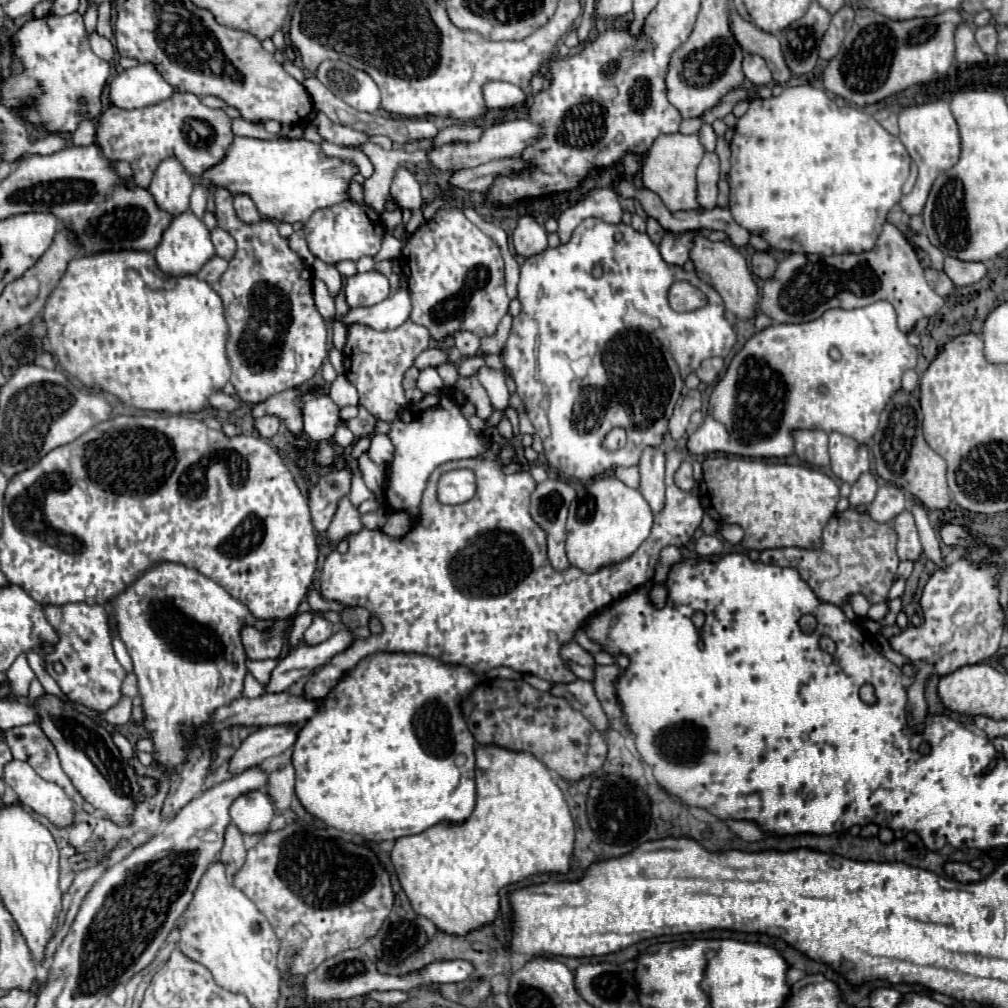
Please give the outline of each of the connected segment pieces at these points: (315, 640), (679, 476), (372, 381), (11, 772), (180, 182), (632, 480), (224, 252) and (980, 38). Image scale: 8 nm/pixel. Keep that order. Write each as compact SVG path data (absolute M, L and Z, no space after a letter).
M314 617L312 625L304 631L304 643L318 645L318 643L326 641L330 635L332 635L332 623L322 619L322 617Z
M682 461L682 465L680 465L680 469L676 471L676 475L674 475L674 481L676 481L676 485L682 489L682 491L692 491L692 489L696 489L696 481L694 481L694 477L692 477L692 463L690 461Z
M406 321L394 331L376 331L362 325L348 327L348 341L344 347L344 369L348 381L358 389L360 405L380 421L392 421L406 407L402 377L412 367L418 353L430 347L430 333L426 327Z
M10 761L4 769L4 781L14 789L20 803L44 815L56 827L74 825L76 803L56 783L44 781L28 763Z
M168 157L154 171L148 189L154 201L158 201L158 207L166 209L166 213L176 217L178 213L184 213L188 209L192 187L194 187L192 177L184 171L184 167L174 157Z
M618 467L618 469L616 469L616 477L618 477L622 483L626 483L626 485L630 485L630 487L634 487L634 489L640 487L638 467Z
M212 229L212 241L214 241L214 249L216 249L216 255L222 257L222 259L232 259L234 257L234 251L236 251L236 241L232 239L230 233L226 233L224 229Z
M984 25L984 27L978 27L976 29L976 41L980 45L980 49L986 53L986 55L994 55L996 53L996 27L994 25Z

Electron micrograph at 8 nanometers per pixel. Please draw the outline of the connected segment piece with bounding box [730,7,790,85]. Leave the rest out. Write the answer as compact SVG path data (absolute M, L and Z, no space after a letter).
M730 7L730 29L734 33L734 39L738 41L738 45L742 45L744 51L760 55L766 65L770 67L772 75L774 75L774 83L782 85L790 79L790 69L784 63L782 51L780 51L780 41L770 35L760 31L758 27L754 27L752 23L748 23L746 19L742 19L734 7Z

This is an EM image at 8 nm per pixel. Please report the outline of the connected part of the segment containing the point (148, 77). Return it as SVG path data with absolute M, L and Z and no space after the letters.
M150 63L118 73L108 85L108 101L120 109L136 109L168 99L174 89Z

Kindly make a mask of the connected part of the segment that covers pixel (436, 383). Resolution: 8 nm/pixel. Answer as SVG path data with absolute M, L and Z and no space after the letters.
M428 367L428 369L420 371L416 387L424 395L428 395L428 393L442 393L444 391L444 383L442 383L442 379L440 379L440 375L438 375L438 371L434 367Z

